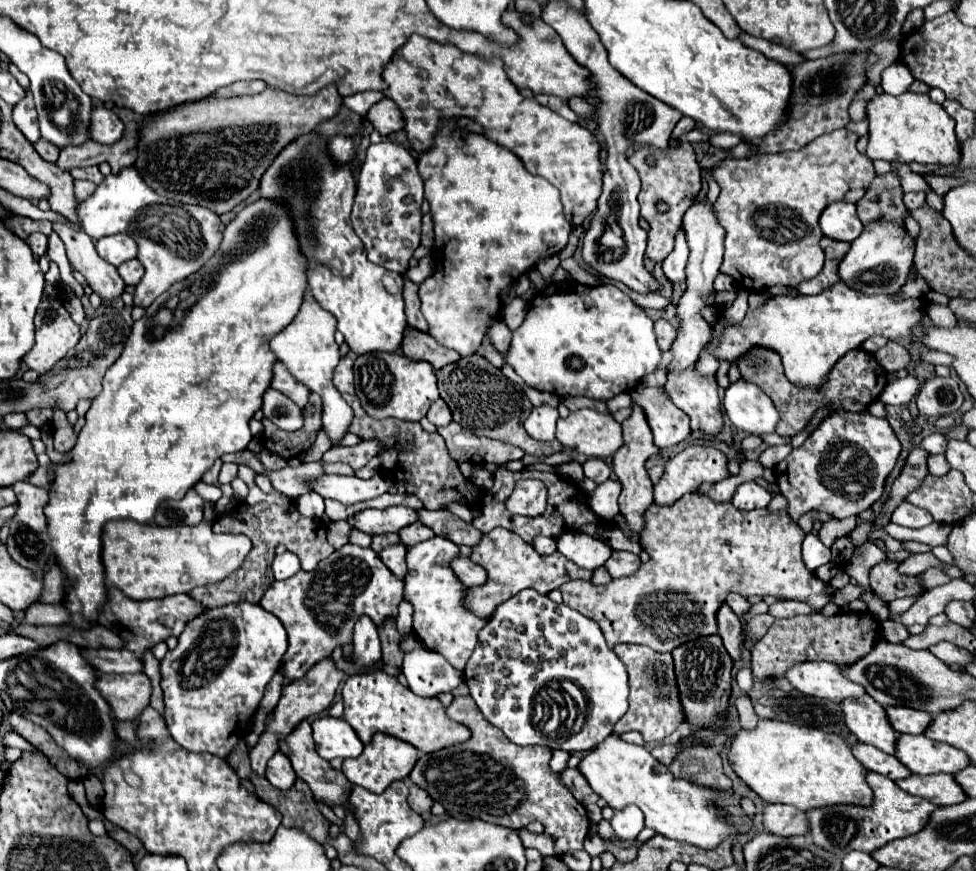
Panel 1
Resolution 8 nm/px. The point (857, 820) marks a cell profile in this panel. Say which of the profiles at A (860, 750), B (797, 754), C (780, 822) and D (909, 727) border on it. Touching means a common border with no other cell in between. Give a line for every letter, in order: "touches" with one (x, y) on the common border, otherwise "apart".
A: touches (883, 775)
B: touches (849, 804)
C: touches (808, 823)
D: apart

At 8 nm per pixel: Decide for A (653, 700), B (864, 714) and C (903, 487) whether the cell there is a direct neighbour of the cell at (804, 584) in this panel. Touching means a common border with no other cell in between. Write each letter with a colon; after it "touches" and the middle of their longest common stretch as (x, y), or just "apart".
A: touches (643, 645)
B: apart
C: apart

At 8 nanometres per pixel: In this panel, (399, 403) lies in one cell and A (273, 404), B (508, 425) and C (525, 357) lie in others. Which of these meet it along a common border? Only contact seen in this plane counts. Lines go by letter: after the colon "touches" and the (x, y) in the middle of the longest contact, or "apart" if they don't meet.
A: apart
B: touches (437, 384)
C: apart

